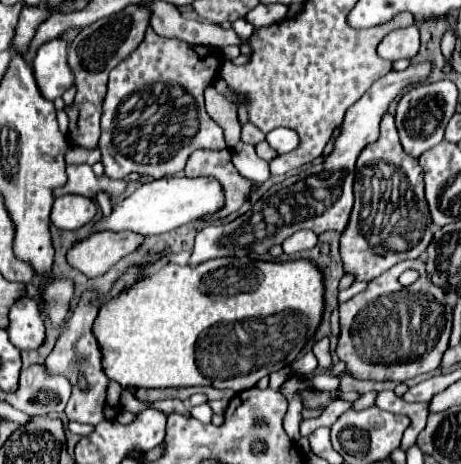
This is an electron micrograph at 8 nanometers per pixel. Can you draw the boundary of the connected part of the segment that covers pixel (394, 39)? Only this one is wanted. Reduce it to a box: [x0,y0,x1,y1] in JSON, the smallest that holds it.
[379,25,419,61]

